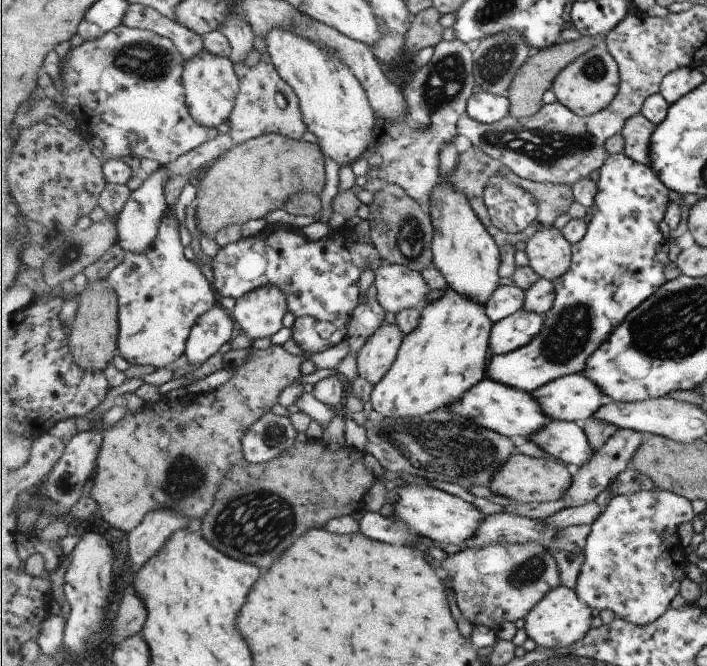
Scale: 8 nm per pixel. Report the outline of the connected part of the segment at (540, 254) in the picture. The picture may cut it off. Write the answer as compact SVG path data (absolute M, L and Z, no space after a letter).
M557 228L537 232L527 242L525 252L535 272L551 282L557 281L572 268L572 245Z

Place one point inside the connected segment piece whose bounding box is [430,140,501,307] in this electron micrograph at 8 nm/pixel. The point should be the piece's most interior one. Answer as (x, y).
(466, 254)

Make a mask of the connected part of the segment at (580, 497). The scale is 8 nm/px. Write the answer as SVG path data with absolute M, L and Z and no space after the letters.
M630 429L622 433L616 433L613 437L607 438L607 445L601 448L596 456L581 468L574 470L574 482L567 495L563 498L566 500L566 508L579 507L589 502L595 501L598 495L607 489L623 473L634 460L634 455L641 445L641 432Z

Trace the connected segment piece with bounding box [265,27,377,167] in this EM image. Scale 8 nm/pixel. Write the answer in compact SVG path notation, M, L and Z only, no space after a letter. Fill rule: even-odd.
M291 27L273 28L265 41L277 72L297 94L305 124L317 136L324 155L340 167L365 156L375 140L376 113L366 88L336 50L292 31Z

